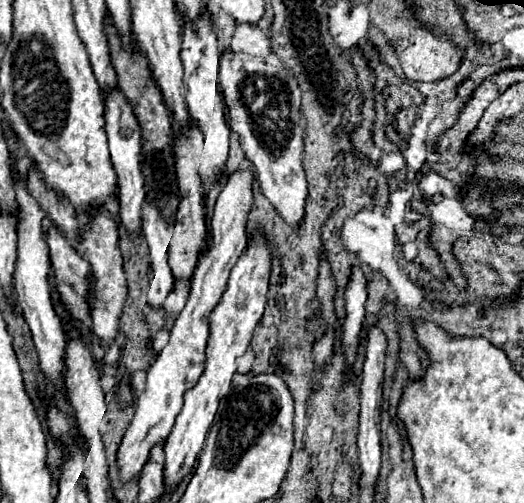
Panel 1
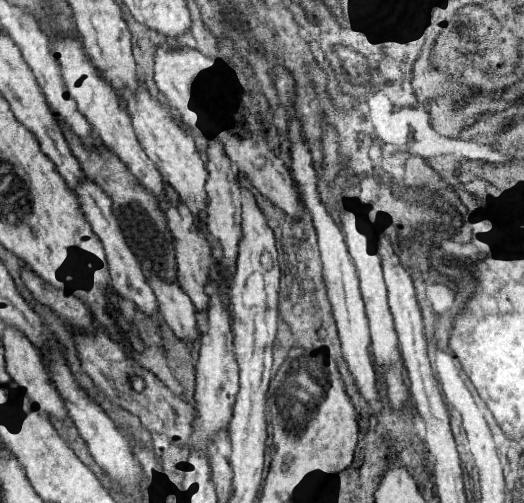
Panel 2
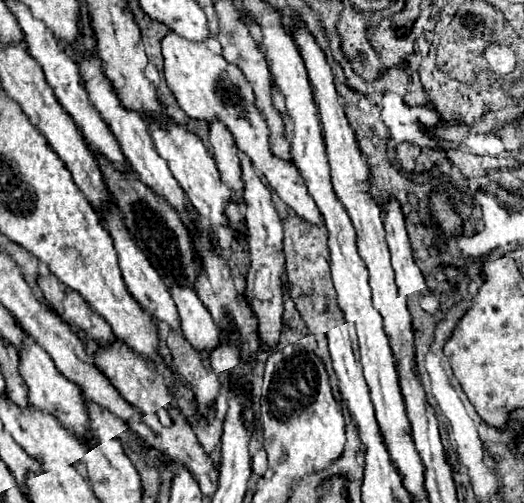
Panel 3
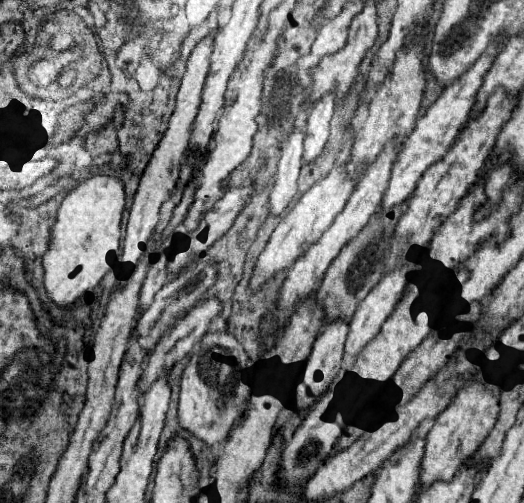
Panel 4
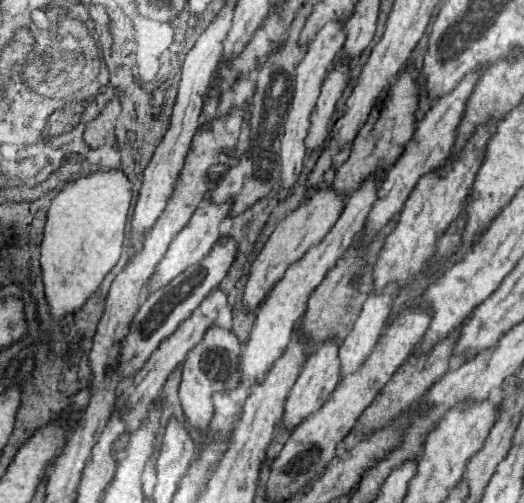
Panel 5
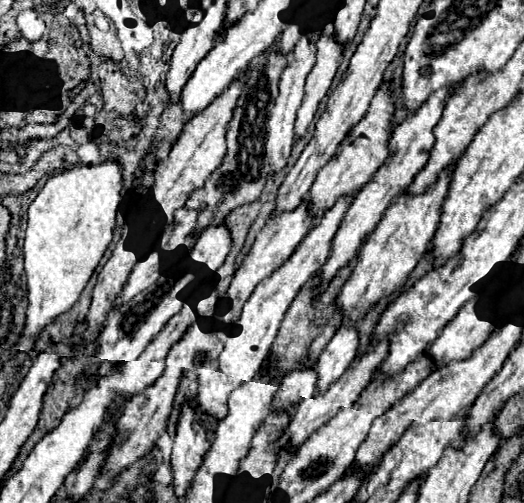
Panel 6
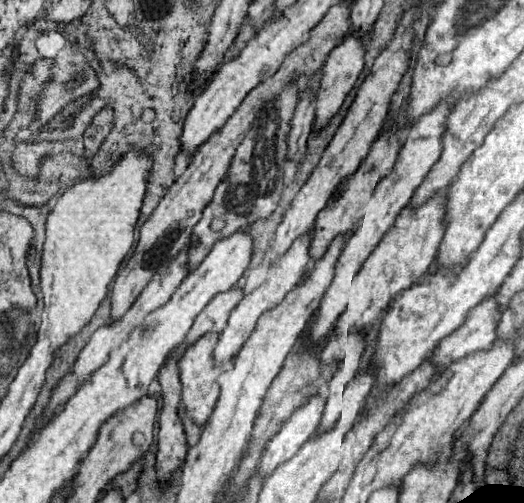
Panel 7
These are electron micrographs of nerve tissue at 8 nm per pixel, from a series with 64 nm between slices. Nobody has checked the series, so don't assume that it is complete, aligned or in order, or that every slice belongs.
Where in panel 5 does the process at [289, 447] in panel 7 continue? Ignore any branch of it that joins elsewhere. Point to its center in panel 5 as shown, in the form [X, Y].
[320, 377]

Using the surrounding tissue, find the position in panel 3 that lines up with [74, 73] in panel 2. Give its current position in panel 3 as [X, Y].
[84, 69]

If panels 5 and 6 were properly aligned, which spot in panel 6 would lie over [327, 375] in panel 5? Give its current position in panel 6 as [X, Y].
[311, 373]

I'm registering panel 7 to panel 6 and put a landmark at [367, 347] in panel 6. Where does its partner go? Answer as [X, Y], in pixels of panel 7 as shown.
[385, 335]

